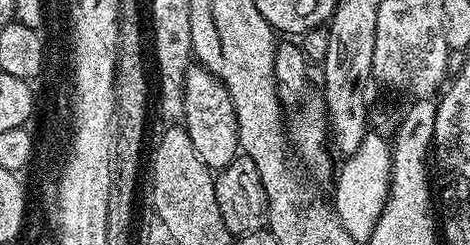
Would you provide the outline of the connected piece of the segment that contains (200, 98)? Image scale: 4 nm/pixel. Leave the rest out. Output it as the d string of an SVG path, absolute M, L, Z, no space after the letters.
M202 65L192 66L184 81L184 115L182 122L197 156L210 169L227 167L240 154L237 113L229 97L229 89L212 71Z

